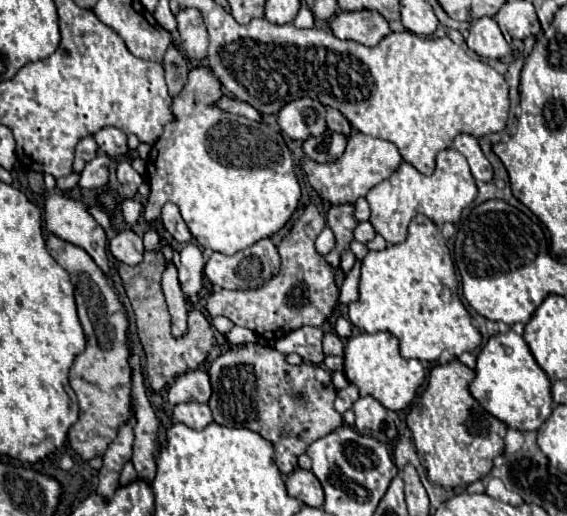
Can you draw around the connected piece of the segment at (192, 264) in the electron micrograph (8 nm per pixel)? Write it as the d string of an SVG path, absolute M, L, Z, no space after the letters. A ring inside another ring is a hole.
M186 244L180 252L180 268L178 268L178 280L182 284L182 292L186 292L186 302L196 308L200 300L202 290L202 268L204 268L204 256L196 244Z

